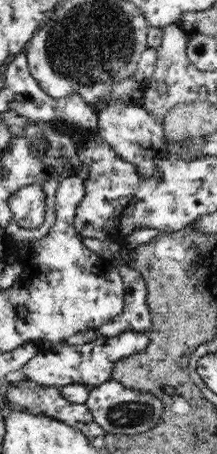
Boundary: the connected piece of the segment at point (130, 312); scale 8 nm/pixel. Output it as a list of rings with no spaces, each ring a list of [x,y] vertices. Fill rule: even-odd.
[[[120,266],[119,272],[123,278],[124,306],[123,311],[110,322],[97,328],[97,334],[102,336],[118,336],[120,332],[148,332],[151,328],[151,316],[147,303],[147,286],[139,272]]]

